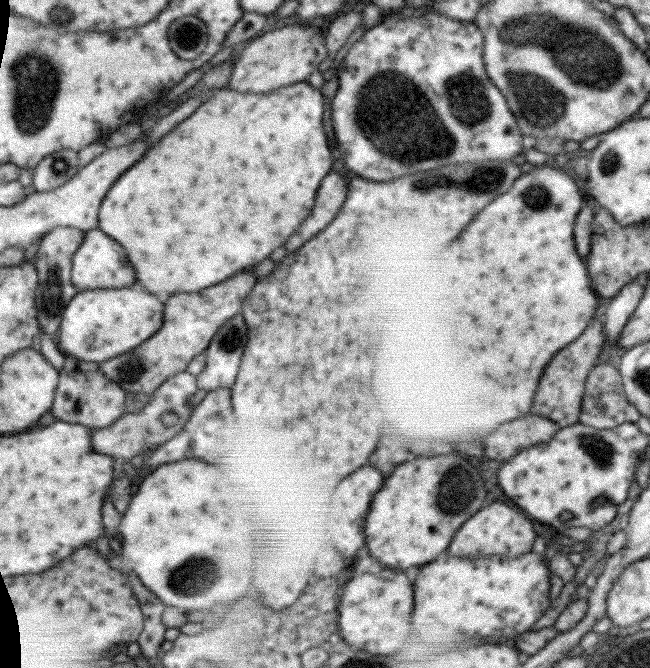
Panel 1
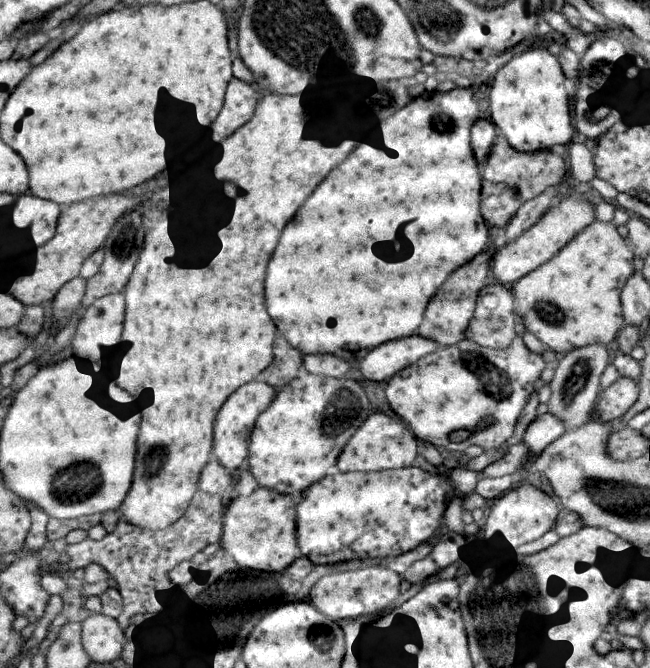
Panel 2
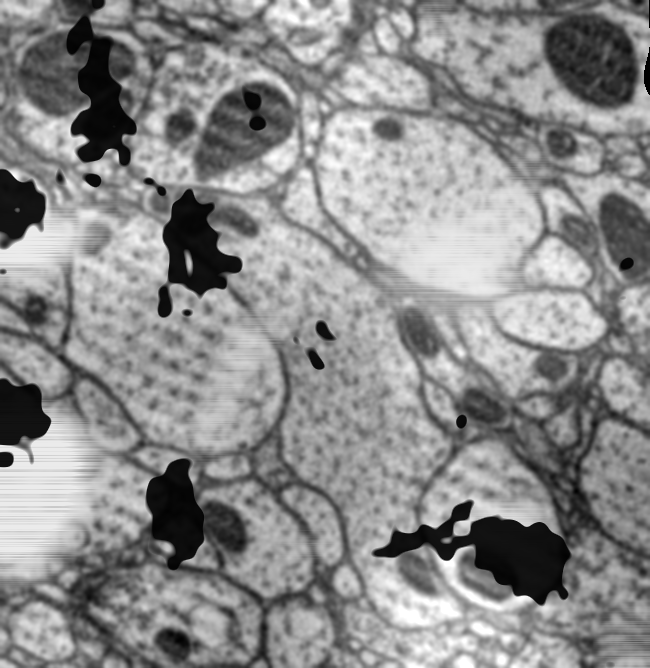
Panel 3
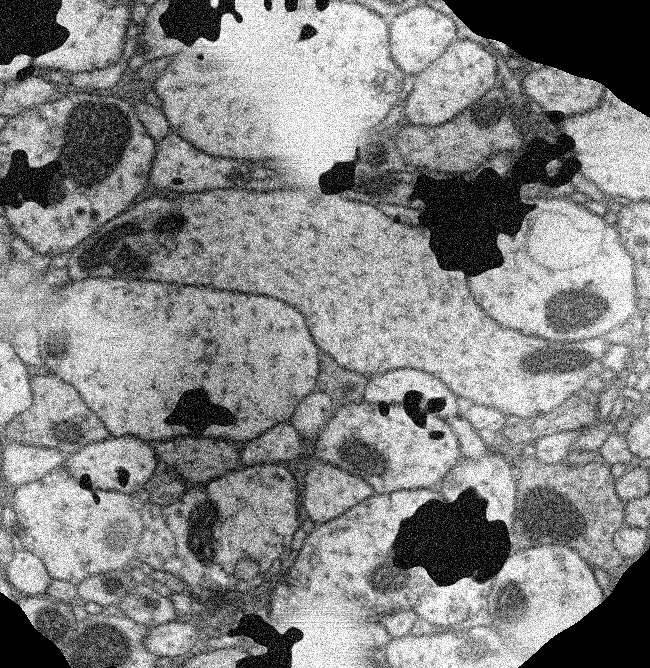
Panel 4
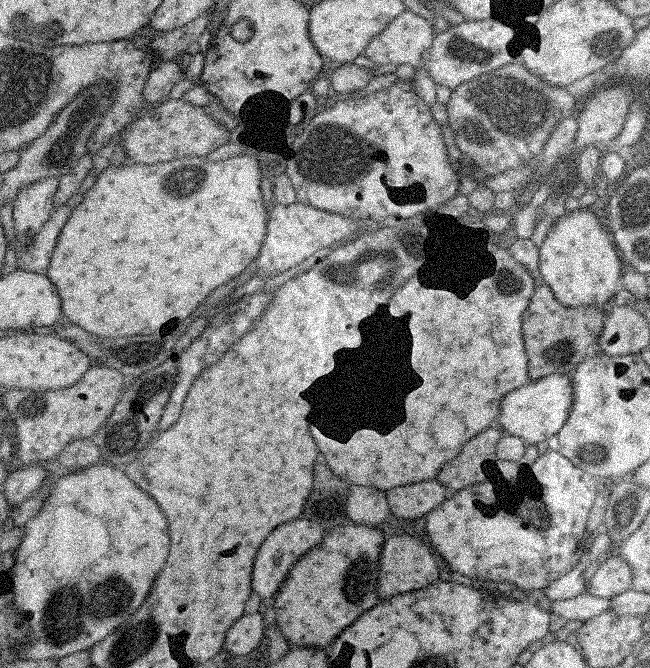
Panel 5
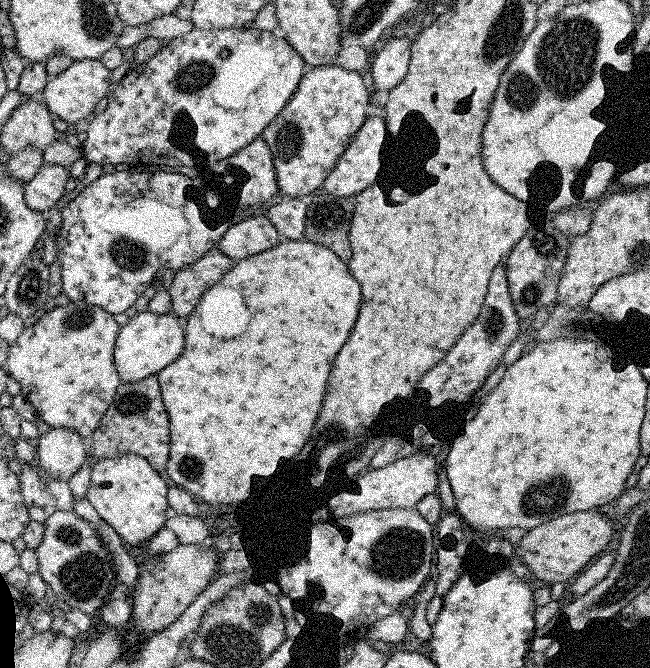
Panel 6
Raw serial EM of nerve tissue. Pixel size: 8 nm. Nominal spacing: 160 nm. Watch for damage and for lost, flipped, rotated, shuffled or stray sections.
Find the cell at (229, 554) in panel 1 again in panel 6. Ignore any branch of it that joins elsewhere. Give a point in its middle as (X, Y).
(555, 136)

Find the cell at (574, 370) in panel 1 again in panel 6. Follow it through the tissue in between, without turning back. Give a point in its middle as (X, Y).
(190, 283)

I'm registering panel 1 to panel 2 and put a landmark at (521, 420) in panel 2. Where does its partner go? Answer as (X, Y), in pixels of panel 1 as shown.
(633, 498)

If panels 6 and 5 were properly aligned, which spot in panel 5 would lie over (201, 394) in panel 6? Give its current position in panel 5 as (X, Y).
(487, 355)

